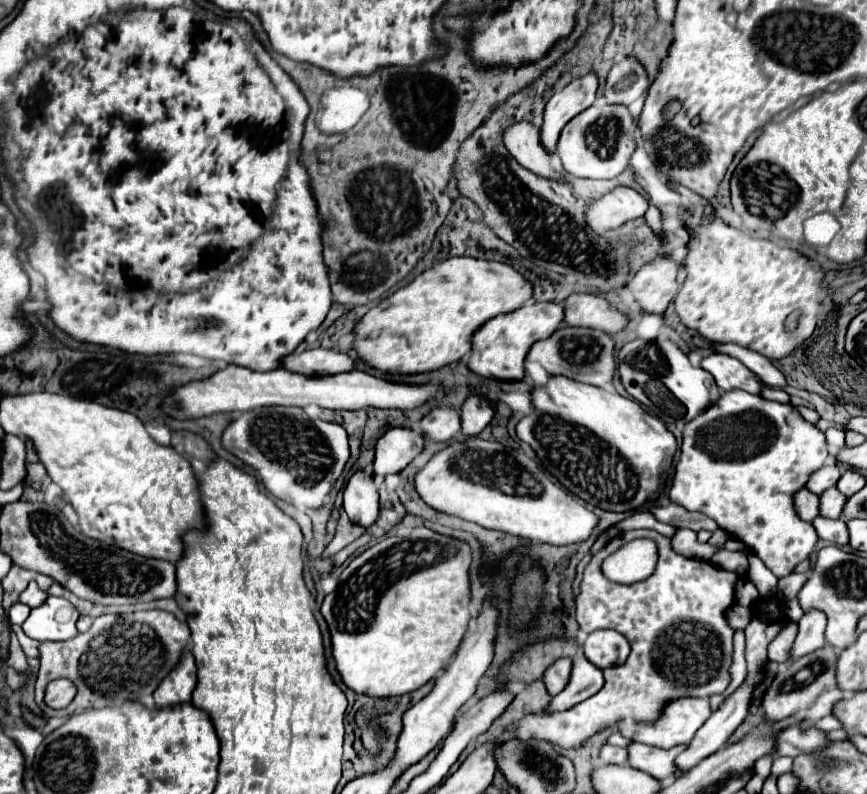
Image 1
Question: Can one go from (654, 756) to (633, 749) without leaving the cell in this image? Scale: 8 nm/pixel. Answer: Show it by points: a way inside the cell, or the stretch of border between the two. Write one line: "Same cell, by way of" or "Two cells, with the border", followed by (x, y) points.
Same cell, by way of (637, 755)

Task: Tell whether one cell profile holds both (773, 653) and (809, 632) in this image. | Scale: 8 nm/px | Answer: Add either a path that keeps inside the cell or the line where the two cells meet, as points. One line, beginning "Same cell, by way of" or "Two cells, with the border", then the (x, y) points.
Two cells, with the border (788, 663), (787, 660), (790, 658), (791, 648), (794, 646), (794, 641), (798, 636), (799, 625), (797, 623)

